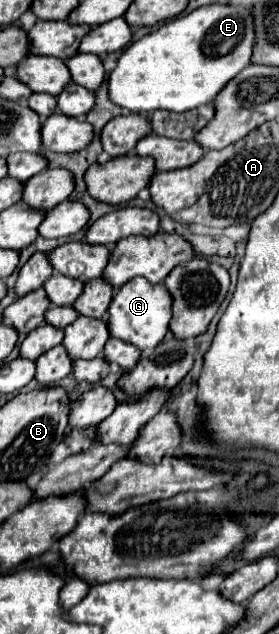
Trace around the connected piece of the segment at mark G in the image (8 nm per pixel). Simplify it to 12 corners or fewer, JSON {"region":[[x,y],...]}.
{"region":[[134,278],[116,290],[106,324],[138,350],[168,332],[172,296]]}

